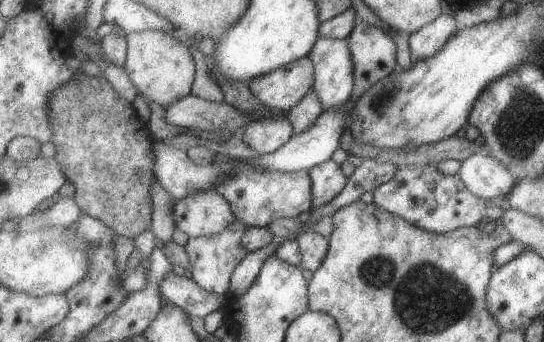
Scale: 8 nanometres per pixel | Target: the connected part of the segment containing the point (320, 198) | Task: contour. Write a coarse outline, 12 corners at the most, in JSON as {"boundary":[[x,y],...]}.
{"boundary":[[332,159],[311,170],[314,209],[346,188],[346,176]]}

